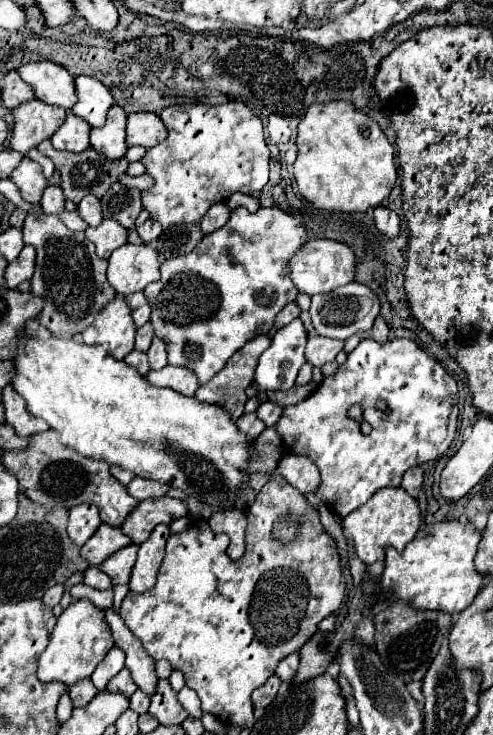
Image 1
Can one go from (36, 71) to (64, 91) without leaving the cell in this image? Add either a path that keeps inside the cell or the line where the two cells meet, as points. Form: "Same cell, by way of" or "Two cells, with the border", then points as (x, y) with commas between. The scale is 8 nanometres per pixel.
Same cell, by way of (57, 86)

